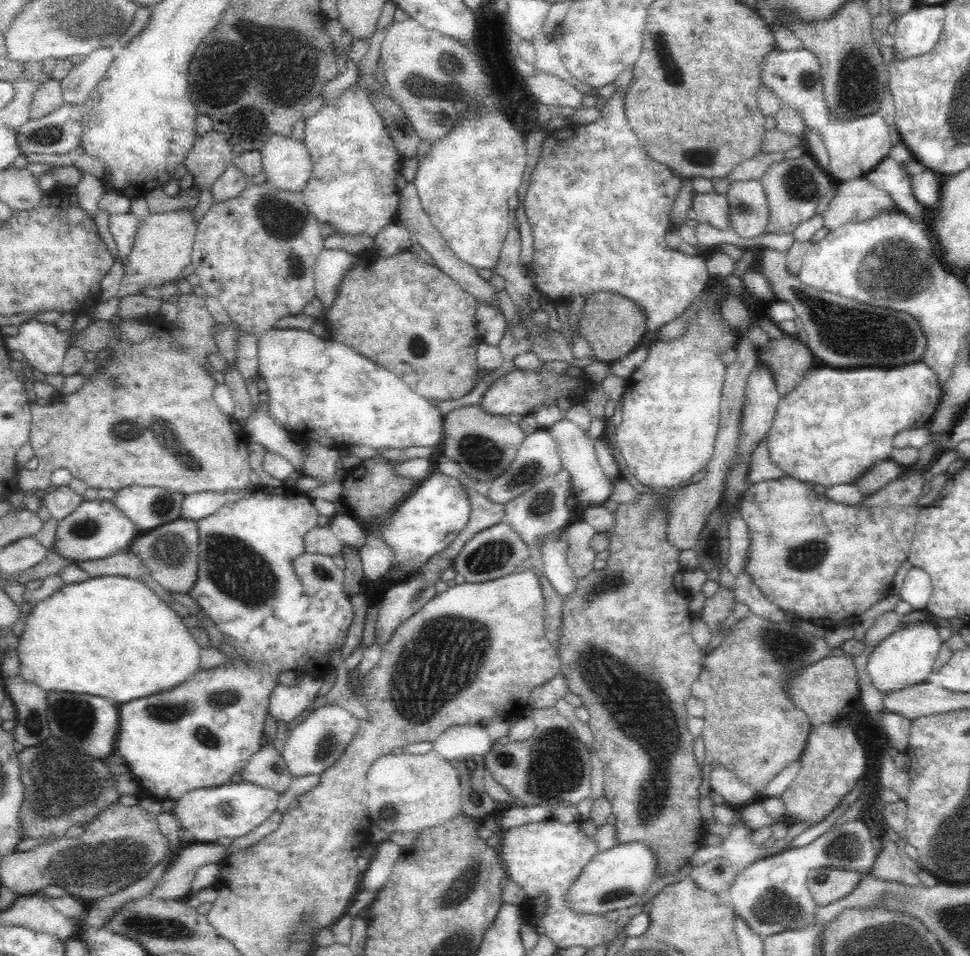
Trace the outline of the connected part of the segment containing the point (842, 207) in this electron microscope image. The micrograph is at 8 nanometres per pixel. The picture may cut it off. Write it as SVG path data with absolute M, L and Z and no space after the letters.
M863 177L841 181L838 183L836 194L830 200L828 208L823 212L824 227L828 231L836 230L836 228L840 228L841 224L852 221L865 221L878 213L896 209L899 208L897 208L897 204L895 204L892 198L889 197L889 194L885 190L876 188L873 182L869 182L869 180Z

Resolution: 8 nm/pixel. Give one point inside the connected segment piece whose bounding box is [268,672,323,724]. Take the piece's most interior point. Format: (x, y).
(286, 703)

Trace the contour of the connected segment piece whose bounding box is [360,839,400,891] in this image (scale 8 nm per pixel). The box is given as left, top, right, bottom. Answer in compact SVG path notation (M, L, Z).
M388 839L376 843L375 846L374 856L362 873L361 890L378 891L390 878L392 866L400 861L400 847L395 842Z

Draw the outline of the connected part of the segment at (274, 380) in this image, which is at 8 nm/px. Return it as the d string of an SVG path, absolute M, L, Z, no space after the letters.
M276 326L272 327L258 336L257 355L259 358L259 374L266 382L266 390L268 394L269 403L265 405L269 414L273 419L281 424L294 439L300 444L306 445L311 440L316 440L322 445L334 446L336 448L346 447L350 445L363 445L372 449L390 448L400 449L409 448L412 446L438 446L443 440L443 422L444 416L438 411L436 405L431 405L431 400L416 394L405 382L402 382L400 377L390 372L388 369L376 364L376 362L362 356L361 353L346 346L333 338L318 338L313 333L307 330L300 329L278 329Z

